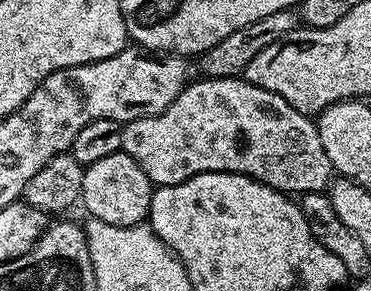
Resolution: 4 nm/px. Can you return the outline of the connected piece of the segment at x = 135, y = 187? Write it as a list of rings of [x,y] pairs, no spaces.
[[[119,150],[111,153],[111,157],[102,157],[100,161],[85,167],[79,203],[90,211],[88,214],[92,218],[107,221],[107,225],[136,227],[149,218],[154,190],[155,184],[147,177],[147,173],[143,173],[143,169],[139,169],[139,161]]]

